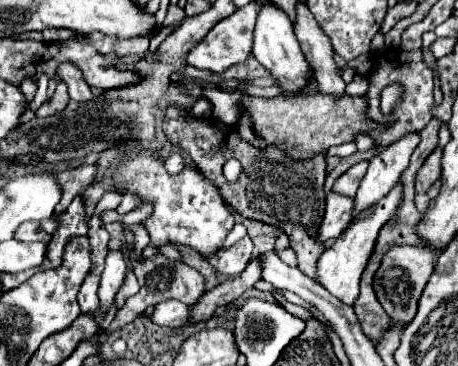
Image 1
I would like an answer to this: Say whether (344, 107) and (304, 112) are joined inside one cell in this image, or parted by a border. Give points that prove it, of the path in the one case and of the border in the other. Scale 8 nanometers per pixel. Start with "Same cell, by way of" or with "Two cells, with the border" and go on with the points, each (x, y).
Same cell, by way of (324, 109)

